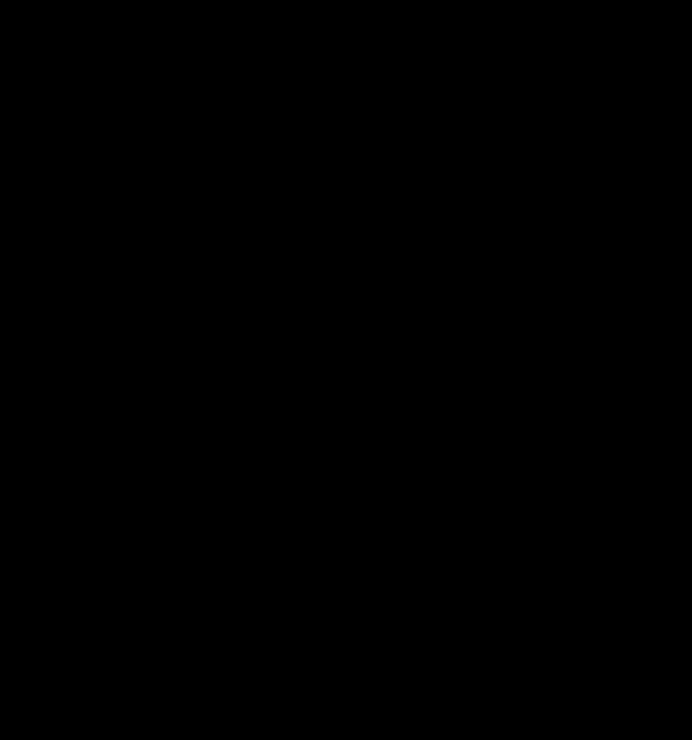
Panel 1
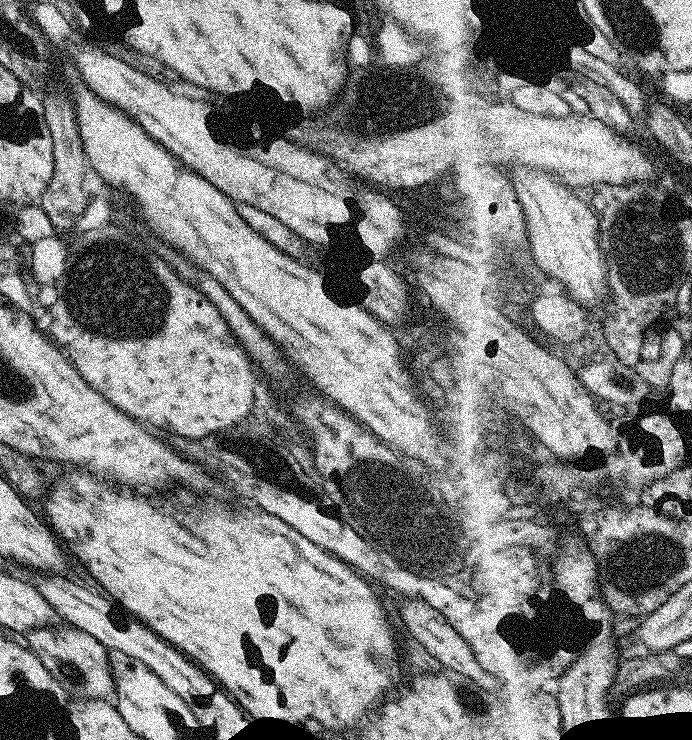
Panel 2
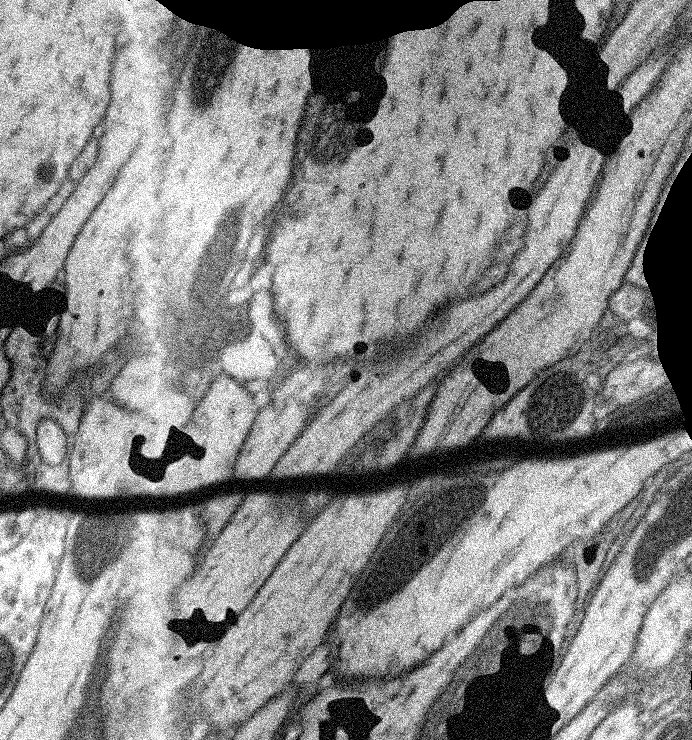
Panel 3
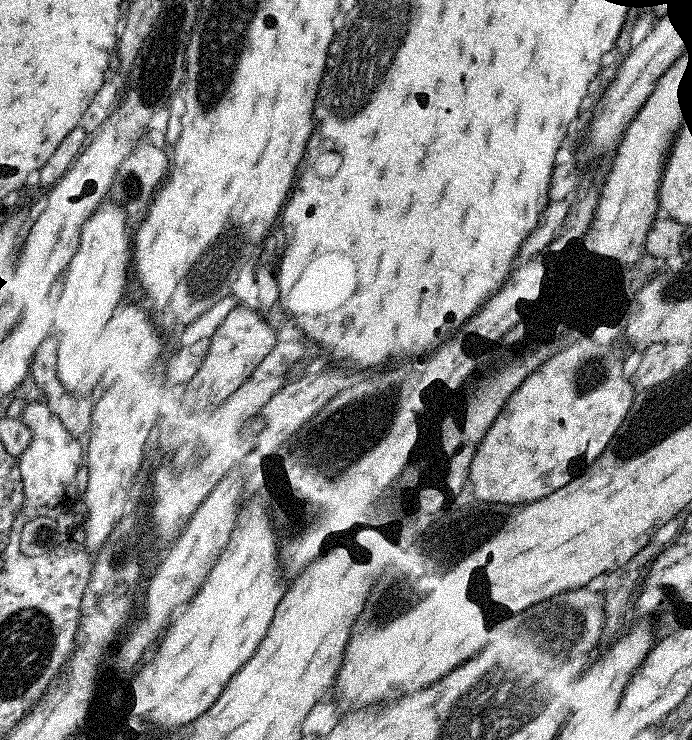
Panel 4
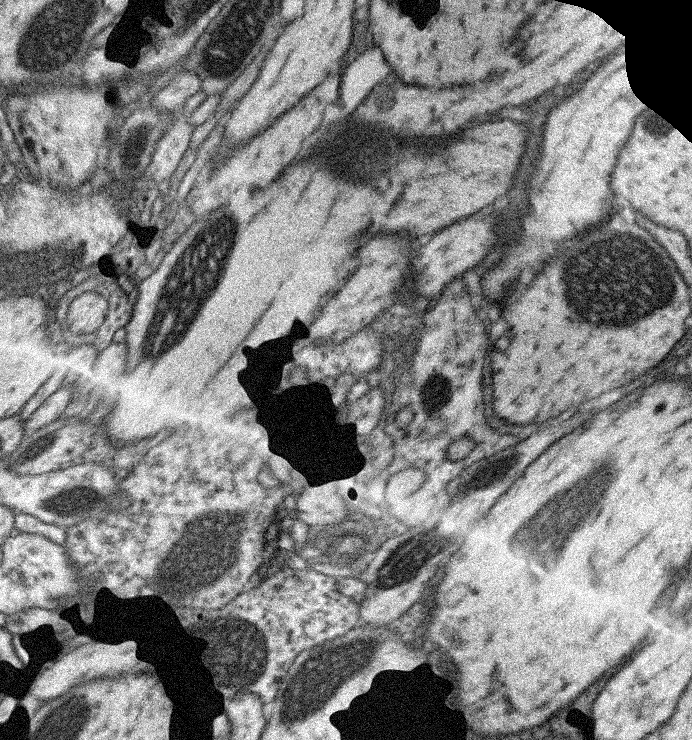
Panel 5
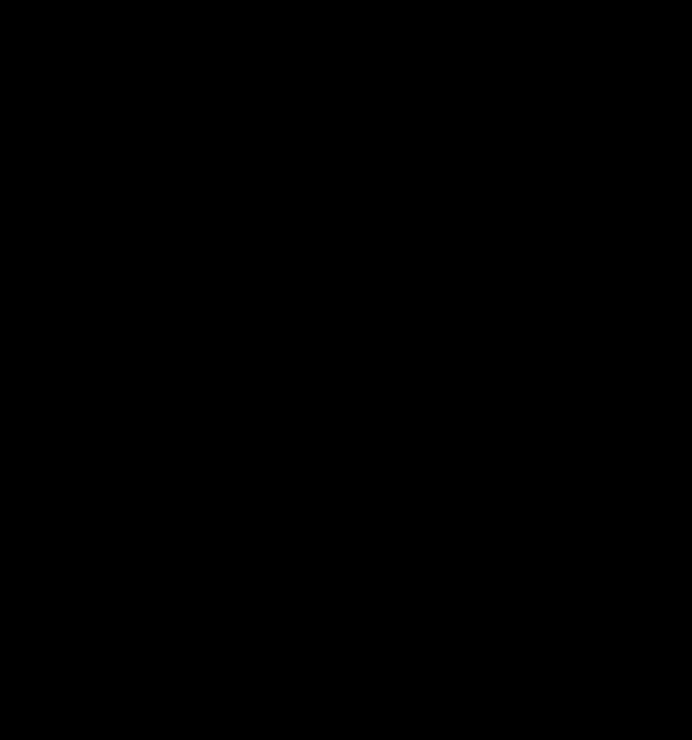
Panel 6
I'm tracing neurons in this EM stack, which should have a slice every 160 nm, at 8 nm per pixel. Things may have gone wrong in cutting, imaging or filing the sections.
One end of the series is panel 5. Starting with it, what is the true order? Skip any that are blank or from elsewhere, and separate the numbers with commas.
5, 2, 3, 4

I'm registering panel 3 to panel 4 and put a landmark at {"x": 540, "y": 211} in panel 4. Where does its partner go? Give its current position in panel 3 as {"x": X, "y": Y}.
{"x": 518, "y": 250}

